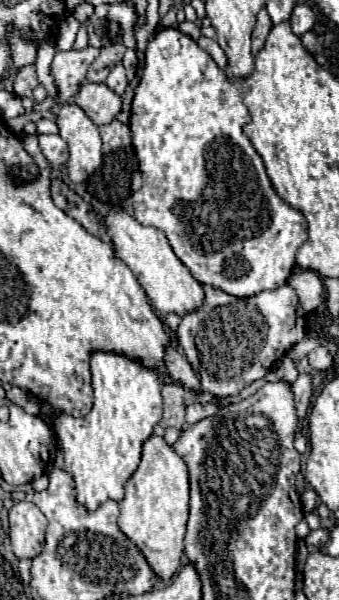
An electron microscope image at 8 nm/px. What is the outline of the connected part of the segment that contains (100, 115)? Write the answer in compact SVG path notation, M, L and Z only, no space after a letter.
M102 83L82 85L74 97L76 105L84 109L84 113L100 127L116 119L120 113L120 97Z

